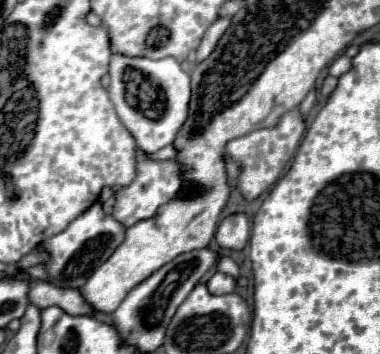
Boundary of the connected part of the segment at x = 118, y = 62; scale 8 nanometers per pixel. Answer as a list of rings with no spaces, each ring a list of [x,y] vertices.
[[[113,55],[109,65],[109,97],[115,105],[117,117],[125,129],[135,137],[137,147],[145,153],[155,153],[165,145],[171,145],[187,119],[191,99],[191,77],[185,73],[173,57],[159,61],[145,57]]]

